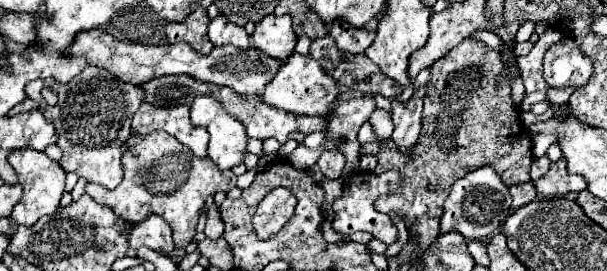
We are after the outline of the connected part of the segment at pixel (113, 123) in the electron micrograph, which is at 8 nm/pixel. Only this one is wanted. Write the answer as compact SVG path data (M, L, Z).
M85 66L81 74L67 84L53 84L51 88L57 92L59 100L55 106L41 104L41 112L55 124L57 146L63 150L63 170L75 172L87 178L87 182L115 188L123 180L119 144L129 136L131 118L145 98L143 88L121 82L105 68L95 66Z

